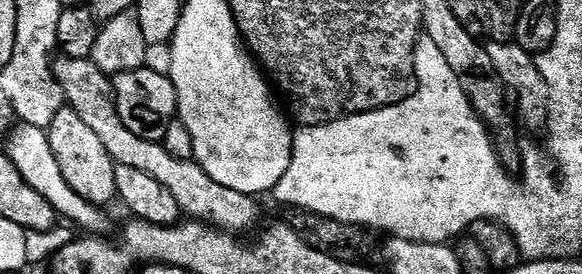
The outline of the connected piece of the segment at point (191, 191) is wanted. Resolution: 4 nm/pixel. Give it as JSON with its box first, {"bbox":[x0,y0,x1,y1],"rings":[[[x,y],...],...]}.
{"bbox":[53,55,257,235],"rings":[[[64,55],[58,56],[53,61],[53,74],[63,91],[68,108],[73,109],[75,115],[79,115],[83,123],[87,123],[87,127],[91,127],[92,133],[103,142],[103,147],[107,147],[107,155],[111,155],[113,162],[118,166],[131,167],[134,171],[143,171],[143,175],[151,175],[151,179],[159,179],[159,183],[163,183],[163,187],[167,187],[167,191],[175,195],[175,203],[179,203],[181,212],[186,218],[203,221],[206,225],[214,225],[215,228],[224,229],[225,232],[234,235],[248,234],[245,232],[257,221],[257,205],[253,202],[256,200],[243,191],[231,191],[231,187],[223,187],[223,183],[215,183],[215,179],[211,179],[211,175],[207,175],[207,171],[203,171],[203,167],[196,161],[176,158],[165,149],[162,142],[148,141],[135,135],[135,131],[127,131],[117,110],[110,74],[99,71],[99,67],[95,67],[92,59],[71,59]]]}

